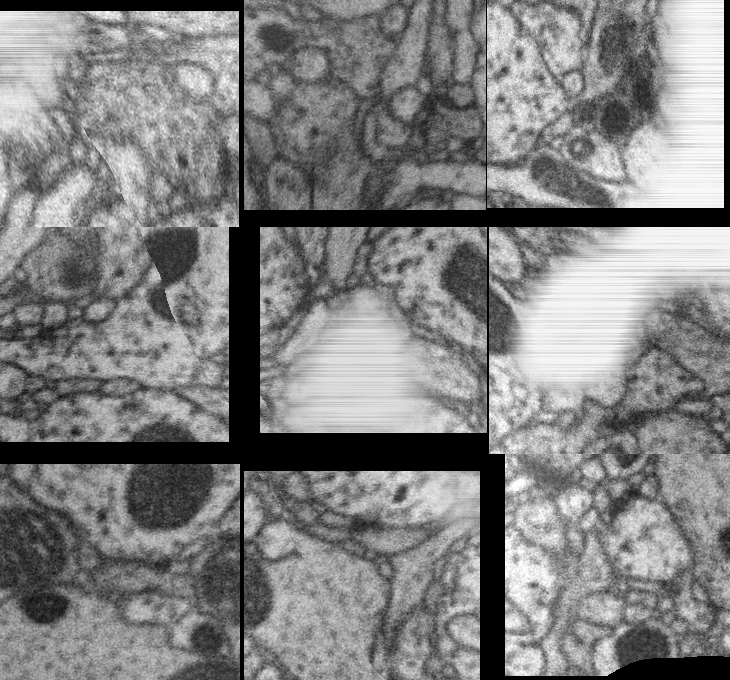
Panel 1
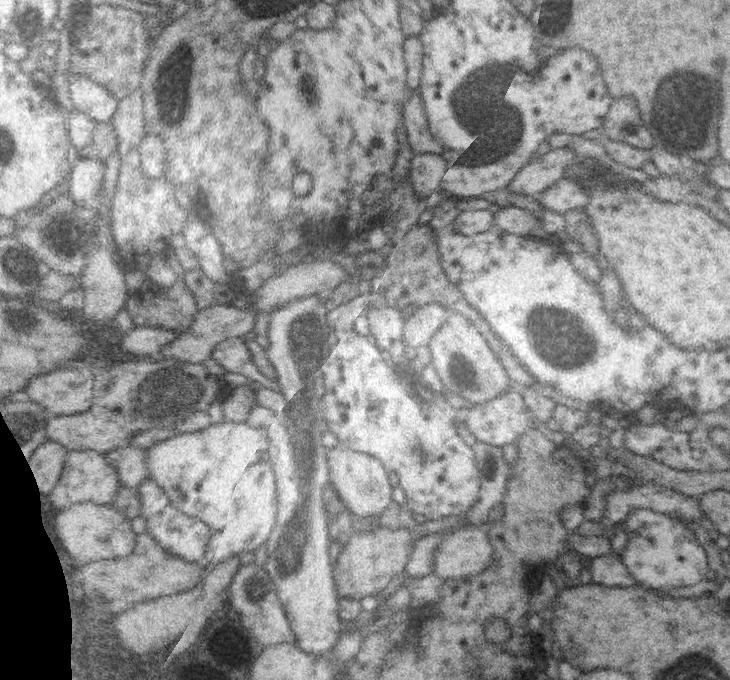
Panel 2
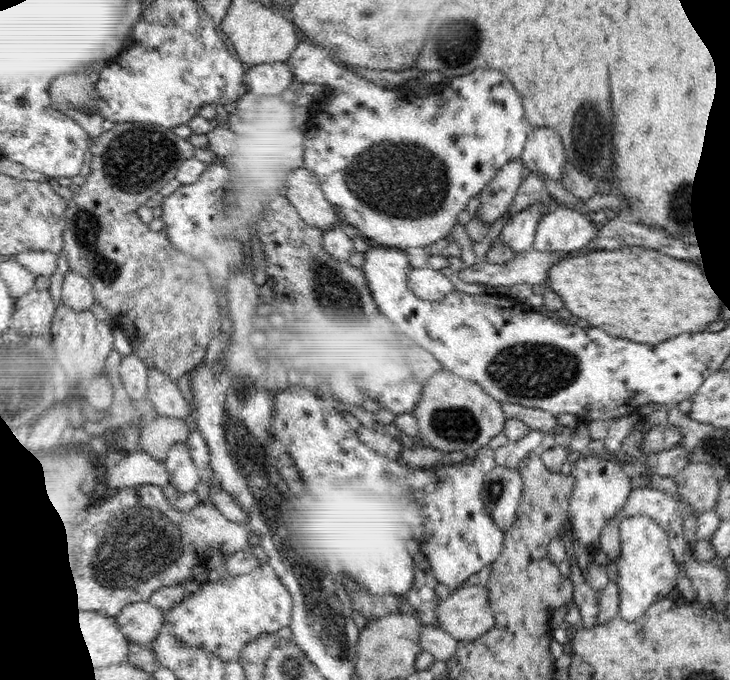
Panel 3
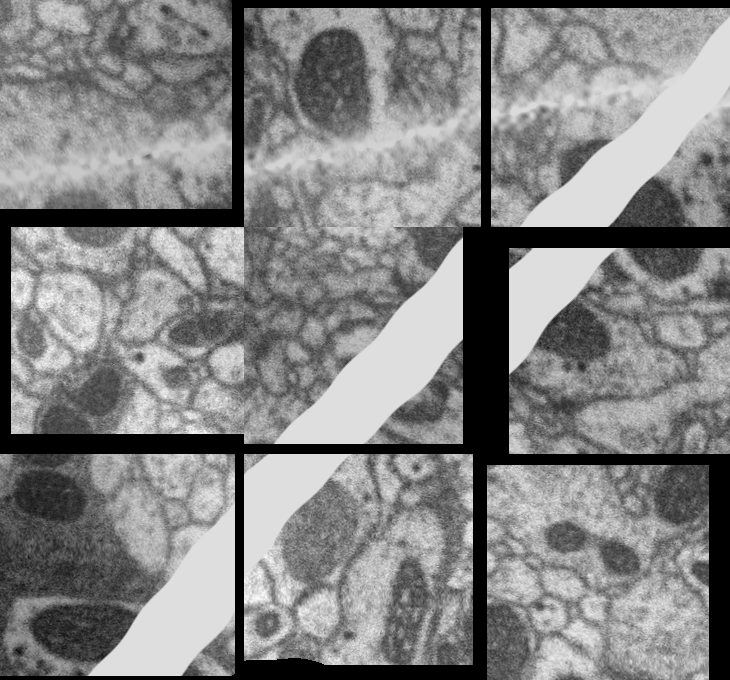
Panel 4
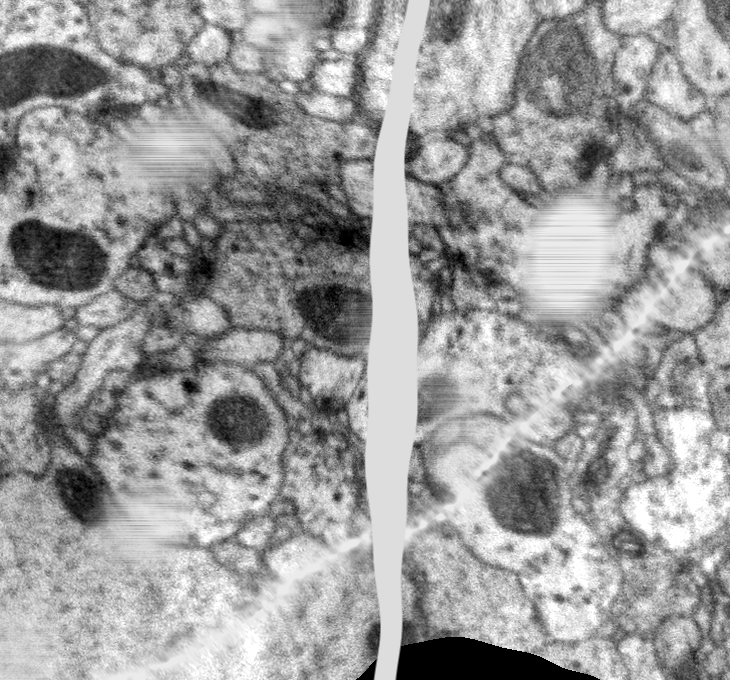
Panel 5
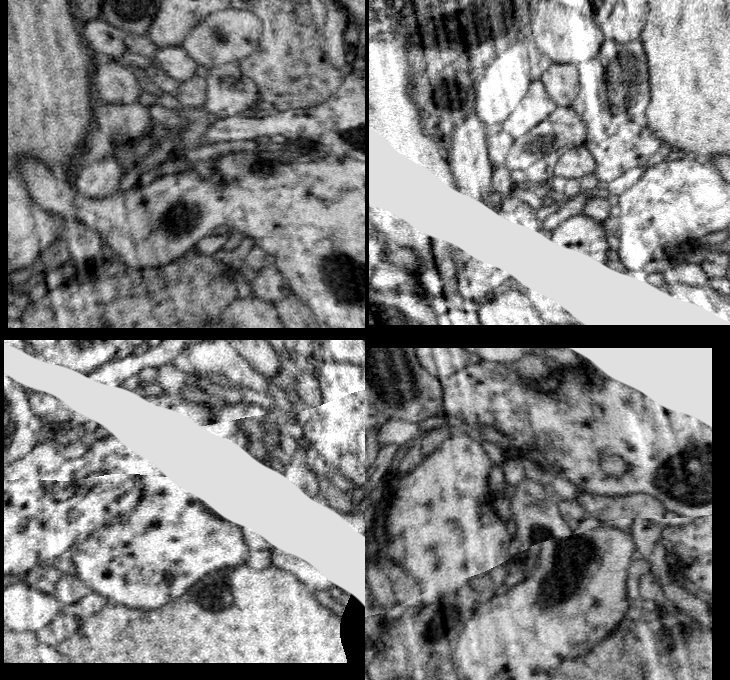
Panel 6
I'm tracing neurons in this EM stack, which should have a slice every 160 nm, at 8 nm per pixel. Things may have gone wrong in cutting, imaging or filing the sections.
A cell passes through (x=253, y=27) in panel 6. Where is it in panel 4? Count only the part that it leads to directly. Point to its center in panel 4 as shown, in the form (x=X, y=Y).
(x=589, y=638)

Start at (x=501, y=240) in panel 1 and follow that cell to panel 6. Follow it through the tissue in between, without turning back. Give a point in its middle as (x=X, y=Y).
(x=511, y=318)

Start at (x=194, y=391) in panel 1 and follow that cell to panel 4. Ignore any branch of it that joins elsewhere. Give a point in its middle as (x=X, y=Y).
(x=680, y=331)

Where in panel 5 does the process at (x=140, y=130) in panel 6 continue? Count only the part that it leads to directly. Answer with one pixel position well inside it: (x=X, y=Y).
(x=338, y=109)

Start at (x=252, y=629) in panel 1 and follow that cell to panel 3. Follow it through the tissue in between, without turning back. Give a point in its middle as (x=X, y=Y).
(x=639, y=297)

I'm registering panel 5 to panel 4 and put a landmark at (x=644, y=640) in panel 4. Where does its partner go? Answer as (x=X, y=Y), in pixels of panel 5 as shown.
(x=166, y=0)

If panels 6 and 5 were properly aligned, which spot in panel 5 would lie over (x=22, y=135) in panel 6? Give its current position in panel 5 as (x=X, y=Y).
(x=442, y=142)

